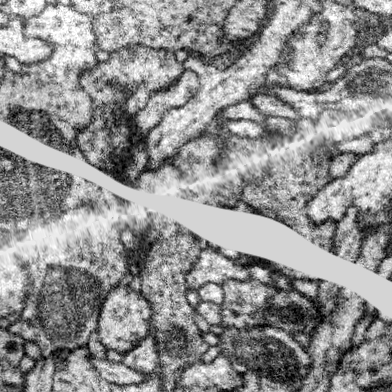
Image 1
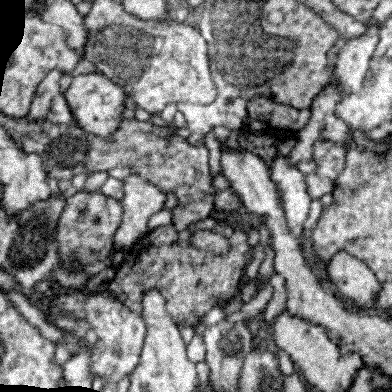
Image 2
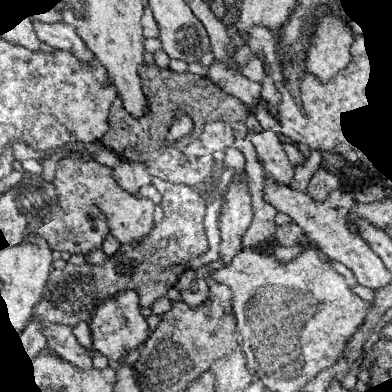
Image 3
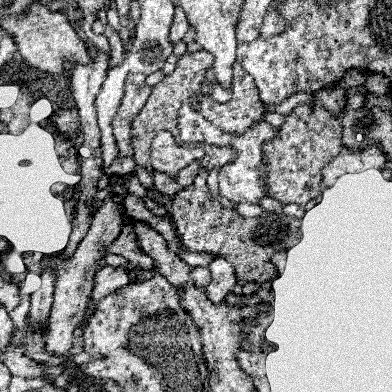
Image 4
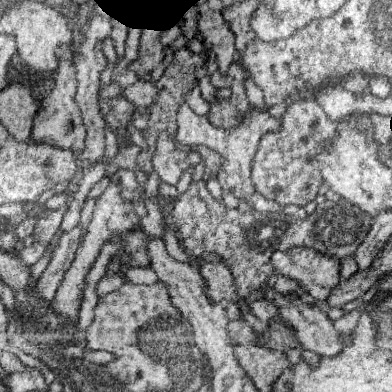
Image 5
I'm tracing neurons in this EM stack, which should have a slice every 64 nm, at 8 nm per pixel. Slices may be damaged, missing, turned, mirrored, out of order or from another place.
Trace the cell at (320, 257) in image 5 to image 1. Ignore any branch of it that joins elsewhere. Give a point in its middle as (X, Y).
(124, 320)

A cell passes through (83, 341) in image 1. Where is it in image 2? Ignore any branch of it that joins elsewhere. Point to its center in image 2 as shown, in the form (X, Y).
(155, 62)

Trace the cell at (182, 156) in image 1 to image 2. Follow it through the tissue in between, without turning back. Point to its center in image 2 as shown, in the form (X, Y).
(225, 199)

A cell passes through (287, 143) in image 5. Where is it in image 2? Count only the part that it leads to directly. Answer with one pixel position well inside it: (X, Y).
(84, 234)

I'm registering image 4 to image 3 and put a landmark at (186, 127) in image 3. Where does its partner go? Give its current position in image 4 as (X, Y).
(191, 129)

